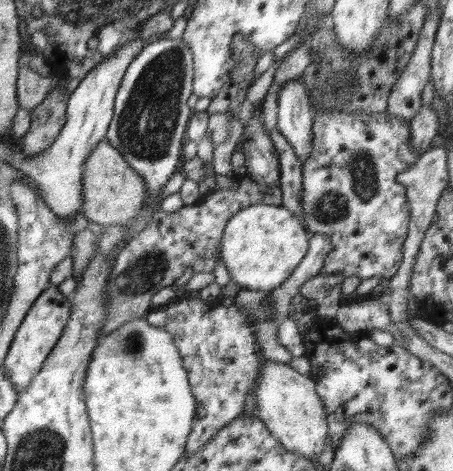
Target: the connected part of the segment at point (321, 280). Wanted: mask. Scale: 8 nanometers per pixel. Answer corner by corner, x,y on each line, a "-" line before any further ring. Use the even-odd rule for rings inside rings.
318,274
303,284
300,294
305,299
316,301
317,316
335,319
340,309
342,284
341,276

